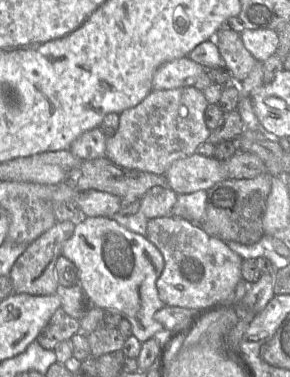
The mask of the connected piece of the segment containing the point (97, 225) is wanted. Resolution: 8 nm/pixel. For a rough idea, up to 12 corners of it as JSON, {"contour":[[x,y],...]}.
{"contour":[[109,217],[75,225],[62,256],[92,306],[118,311],[144,343],[161,252]]}

